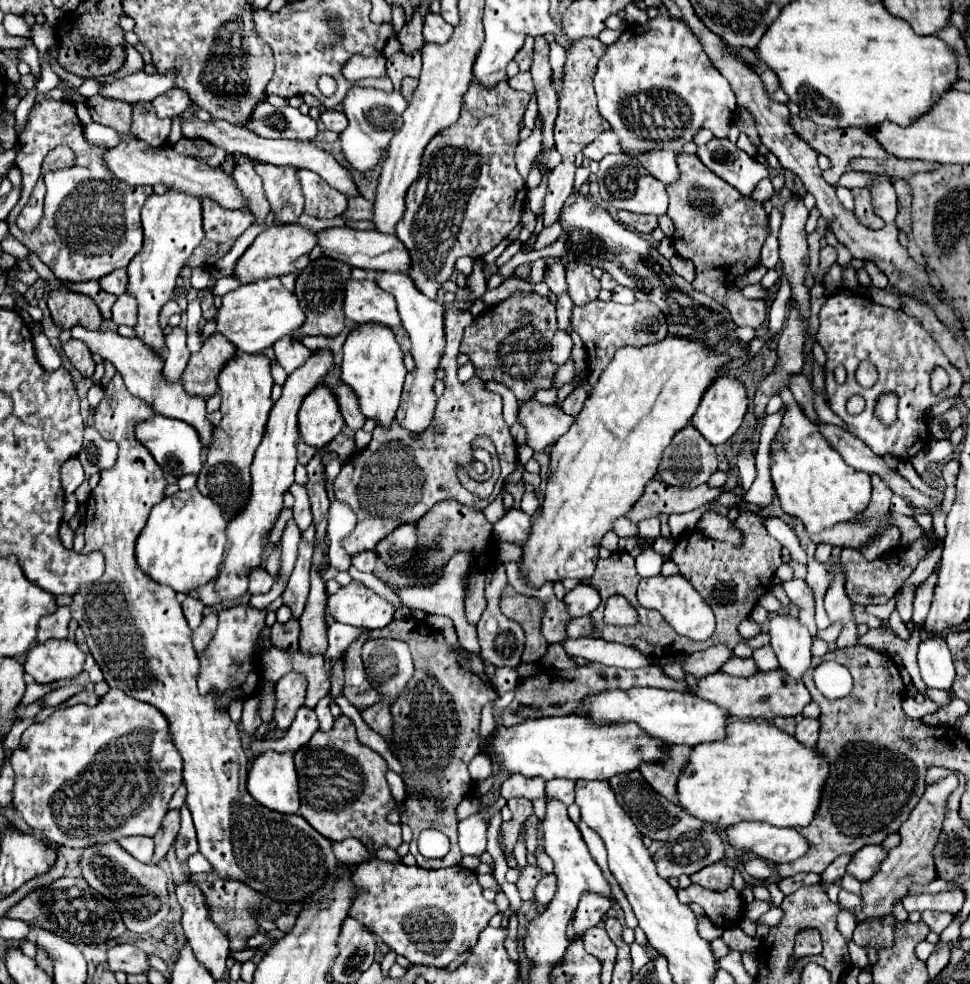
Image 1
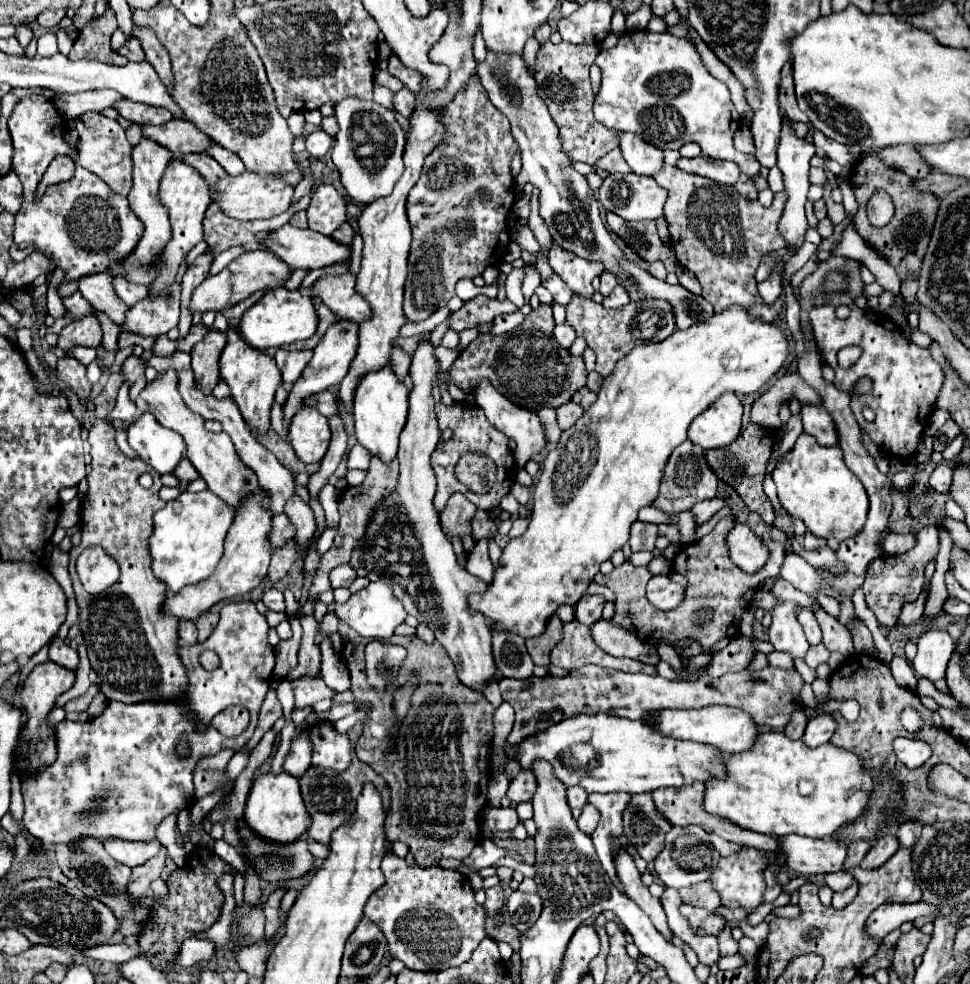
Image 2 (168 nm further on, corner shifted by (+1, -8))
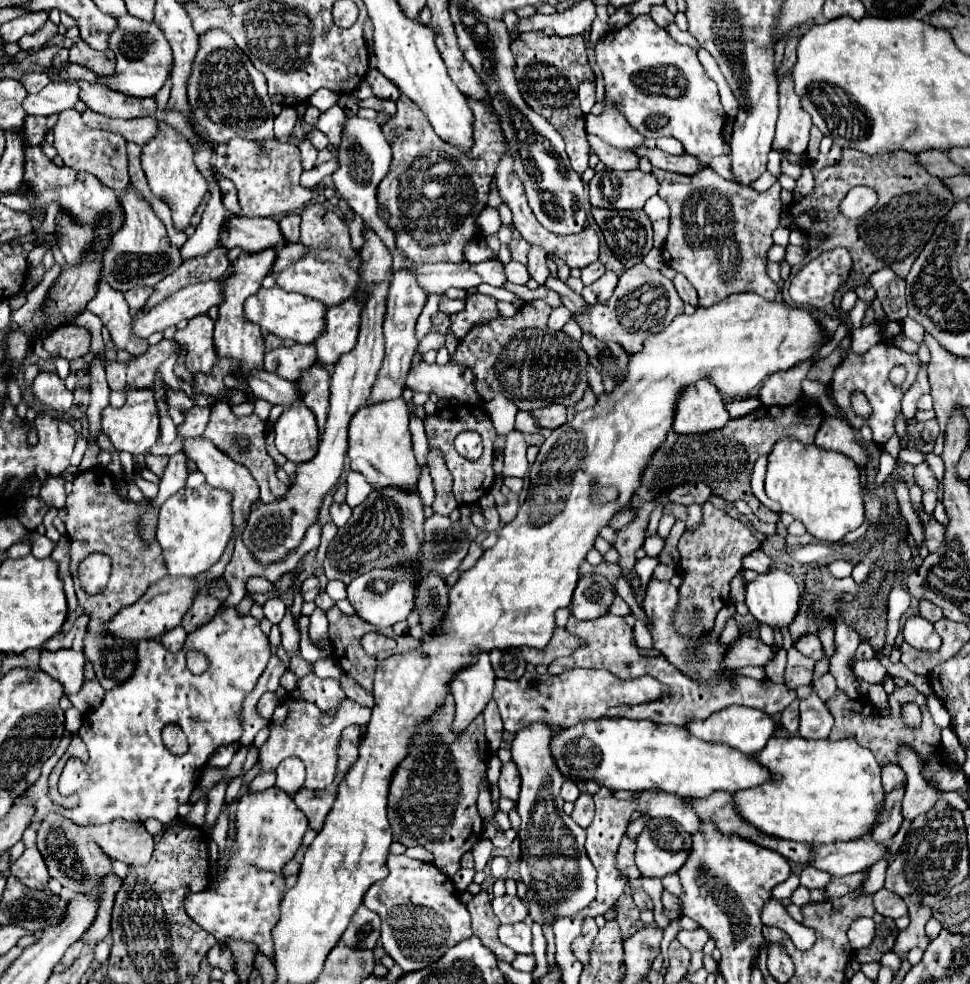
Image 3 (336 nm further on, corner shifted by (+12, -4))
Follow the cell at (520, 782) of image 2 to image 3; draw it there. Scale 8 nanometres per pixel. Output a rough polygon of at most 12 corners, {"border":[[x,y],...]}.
{"border":[[514,760],[502,764],[498,786],[514,802],[520,796],[520,774]]}

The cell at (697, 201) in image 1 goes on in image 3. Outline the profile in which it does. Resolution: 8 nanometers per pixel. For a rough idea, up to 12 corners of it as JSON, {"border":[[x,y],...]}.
{"border":[[656,168],[672,220],[662,258],[700,306],[774,300],[766,192]]}

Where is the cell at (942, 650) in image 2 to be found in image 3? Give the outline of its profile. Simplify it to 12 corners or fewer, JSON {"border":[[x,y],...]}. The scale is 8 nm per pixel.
{"border":[[910,616],[902,634],[918,650],[938,650],[940,636],[922,616]]}

